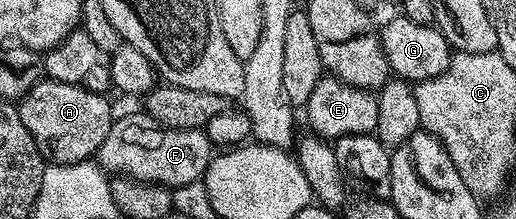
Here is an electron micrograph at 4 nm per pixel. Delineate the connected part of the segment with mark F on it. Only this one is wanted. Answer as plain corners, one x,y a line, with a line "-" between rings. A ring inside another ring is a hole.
139,112
139,114
126,114
123,118
122,115
115,117
108,136
104,136
104,144
100,144
96,162
110,176
125,176
141,182
154,182
158,186
175,188
199,181
210,167
211,157
212,147
205,129
173,130
159,124
149,114

